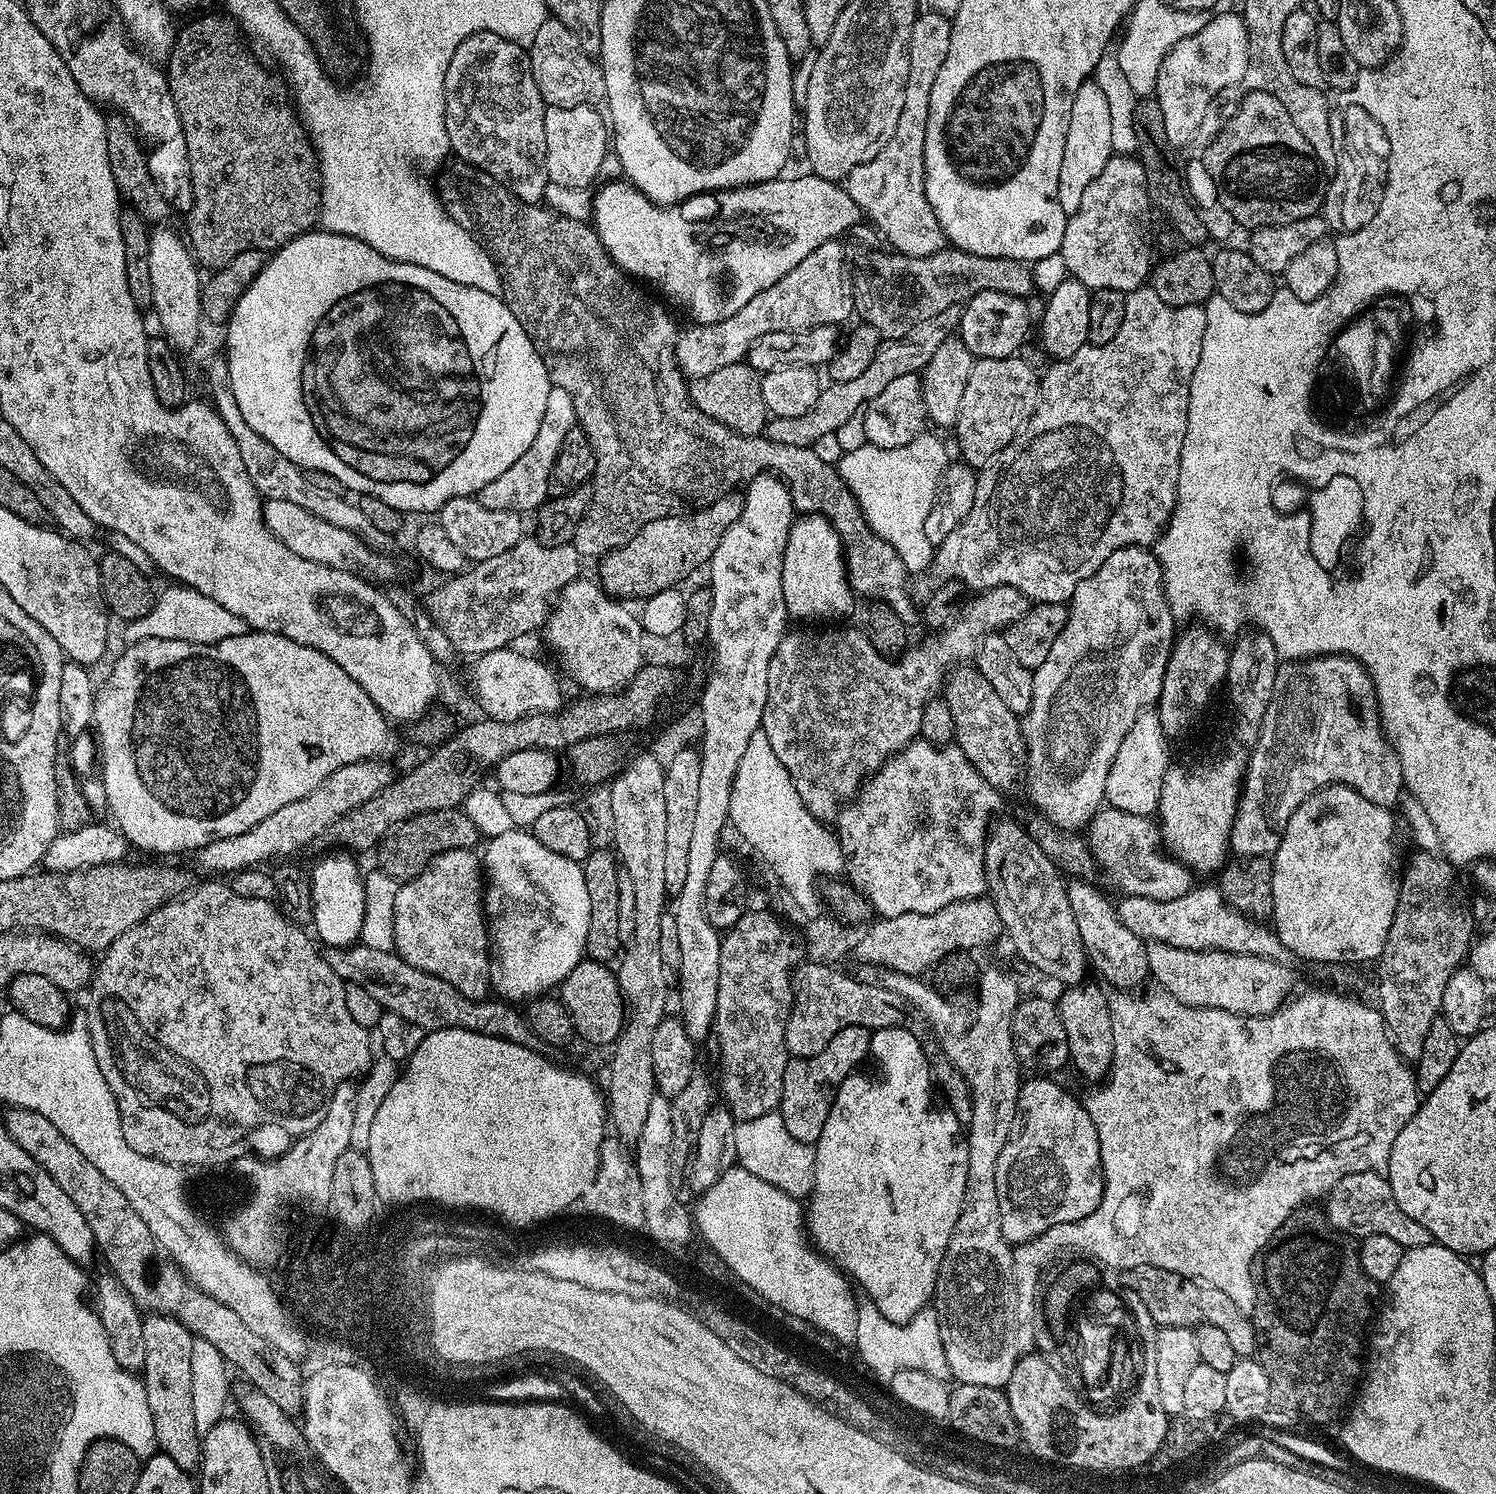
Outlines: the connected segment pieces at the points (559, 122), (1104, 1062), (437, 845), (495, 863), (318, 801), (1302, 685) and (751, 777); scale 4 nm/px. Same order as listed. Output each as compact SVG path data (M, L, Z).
M590 104L573 108L545 107L544 121L549 181L563 188L588 188L591 180L601 175L604 162L610 155L610 124L605 113Z
M1081 982L1075 986L1065 987L1061 991L1064 993L1061 994L1060 1000L1058 999L1058 1007L1060 1021L1066 1030L1066 1038L1068 1039L1071 1067L1076 1067L1086 1079L1100 1082L1107 1077L1112 1067L1114 1032L1108 1009L1109 993L1099 983L1096 983L1097 985L1088 983Z
M460 808L434 810L426 814L418 814L402 822L391 832L387 832L378 845L378 853L380 852L378 864L399 882L412 880L418 874L422 874L422 870L426 870L426 866L438 854L446 850L475 849L476 843L481 840L482 835L476 829L476 824Z
M513 830L506 834L500 834L498 837L489 839L486 845L488 845L488 849L482 852L482 871L487 884L484 893L484 914L488 922L488 939L492 958L490 962L492 992L508 1002L520 1002L516 1000L527 1002L559 989L560 983L568 977L570 970L574 970L574 966L578 966L580 961L585 959L586 930L590 930L590 894L586 890L584 870L577 861L562 858L562 854L554 854L554 850L542 846L542 842L538 842L538 838L534 838L531 831L528 830Z
M380 758L359 760L350 766L342 766L342 770L334 770L318 790L310 790L306 798L298 798L298 802L286 802L282 810L274 810L270 818L262 818L258 826L246 830L246 834L238 834L234 838L222 838L210 842L204 848L196 849L194 859L204 872L225 872L231 874L244 868L267 865L267 860L276 860L279 856L292 856L300 852L311 840L331 829L334 821L342 814L354 810L354 806L362 806L378 790L391 784L394 779L391 763Z
M1309 656L1306 660L1283 661L1276 670L1274 690L1260 733L1250 748L1234 826L1228 839L1231 851L1240 858L1271 857L1282 842L1290 814L1294 814L1310 794L1330 784L1345 784L1383 808L1396 806L1405 791L1398 754L1381 728L1374 682L1352 656Z
M763 729L754 732L742 754L730 794L729 823L768 864L774 877L777 872L816 870L829 878L845 871L847 860L836 834L810 814L794 789L789 771L774 753Z

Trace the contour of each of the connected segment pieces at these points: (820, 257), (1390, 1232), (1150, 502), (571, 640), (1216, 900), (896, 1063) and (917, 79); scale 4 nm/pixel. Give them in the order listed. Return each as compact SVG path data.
M839 239L822 243L811 254L806 254L806 258L802 258L802 262L798 262L798 266L794 266L794 270L786 274L786 278L778 278L778 282L774 282L770 290L762 290L762 294L750 298L750 302L746 302L746 306L742 306L738 314L730 314L730 318L717 324L696 324L686 329L685 332L683 329L676 337L674 349L677 368L684 373L685 377L697 380L714 374L714 370L722 370L722 366L741 363L747 357L752 344L764 334L775 331L805 332L814 326L826 326L827 324L843 325L843 320L848 315L851 317L854 312L852 303L854 276L850 271L846 252L844 256L844 248L840 244L842 243Z
M1379 1172L1346 1174L1326 1197L1326 1215L1331 1224L1345 1236L1363 1238L1386 1234L1386 1238L1394 1238L1394 1242L1401 1244L1405 1250L1433 1243L1430 1230L1414 1222L1410 1214L1402 1211L1402 1206L1398 1206L1394 1198L1394 1190L1390 1190L1387 1175Z
M1150 286L1135 288L1124 297L1126 302L1126 318L1122 318L1122 330L1110 342L1093 344L1078 350L1078 354L1070 354L1070 358L1049 363L1049 368L1042 372L1040 380L1040 398L1036 401L1036 409L1025 424L1023 430L1011 440L990 462L979 469L977 493L974 504L964 521L944 542L935 549L930 565L931 575L941 576L944 582L963 584L965 589L979 594L986 588L998 586L1014 586L1029 601L1037 604L1063 604L1071 601L1074 590L1078 590L1078 582L1090 578L1094 570L1114 554L1114 550L1122 550L1133 546L1152 546L1160 539L1160 533L1168 525L1172 511L1176 505L1178 494L1178 474L1180 473L1180 455L1182 454L1182 438L1186 438L1186 422L1188 421L1188 403L1190 402L1190 382L1194 378L1194 370L1198 366L1198 354L1202 354L1202 334L1206 334L1206 310L1203 306L1166 306L1158 294Z
M578 578L561 590L551 605L542 635L564 659L568 672L588 694L618 692L637 676L646 663L640 645L642 629L635 611L613 598L595 579Z
M1193 886L1189 892L1182 894L1182 898L1170 898L1170 902L1125 895L1121 895L1119 899L1116 913L1122 926L1126 926L1126 930L1130 930L1145 942L1157 940L1163 944L1178 946L1182 950L1205 952L1208 948L1218 948L1222 952L1234 954L1250 954L1279 961L1285 959L1284 947L1275 931L1267 923L1251 920L1248 916L1243 916L1237 908L1231 908L1219 887Z
M888 1028L888 1029L878 1029L873 1031L872 1034L872 1050L870 1053L871 1059L874 1061L876 1059L876 1064L880 1067L880 1080L871 1080L868 1076L860 1076L861 1074L853 1074L848 1076L843 1082L842 1086L838 1090L838 1094L834 1098L834 1106L830 1110L830 1114L826 1118L826 1126L824 1127L824 1132L819 1139L819 1155L816 1157L816 1165L814 1166L814 1186L812 1187L812 1195L810 1197L810 1203L806 1208L806 1232L810 1237L817 1252L828 1257L837 1268L843 1270L857 1285L858 1283L864 1287L864 1292L869 1296L867 1298L870 1304L878 1309L882 1315L890 1320L892 1323L905 1324L912 1320L916 1314L918 1314L922 1309L929 1307L930 1301L936 1295L936 1279L940 1273L940 1263L942 1258L946 1254L946 1246L950 1242L950 1234L954 1234L954 1226L958 1222L958 1214L962 1210L962 1202L964 1201L964 1195L966 1194L966 1170L968 1169L968 1142L965 1133L962 1131L962 1126L958 1122L958 1118L954 1113L947 1110L941 1110L932 1108L932 1088L934 1092L934 1081L930 1075L930 1069L928 1066L928 1059L926 1054L922 1050L920 1045L920 1037L914 1031L908 1028Z
M921 11L910 30L910 70L906 74L906 98L902 98L902 115L898 118L898 127L894 130L894 138L878 150L878 158L870 158L870 162L862 162L852 171L847 181L847 192L861 208L873 228L884 240L888 239L895 251L904 256L929 256L940 252L946 246L946 237L930 202L926 198L924 185L924 143L926 142L926 118L930 114L930 90L934 90L934 81L938 78L938 70L942 70L942 62L946 62L946 53L950 51L950 34L952 21L940 12Z

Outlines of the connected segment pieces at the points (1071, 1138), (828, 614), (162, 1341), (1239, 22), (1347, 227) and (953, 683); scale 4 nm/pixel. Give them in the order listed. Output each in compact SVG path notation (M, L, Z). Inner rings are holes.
M1036 1074L1033 1080L1025 1079L1019 1085L1020 1093L1016 1096L1016 1112L1012 1116L1012 1128L1008 1131L1006 1138L1006 1146L1002 1146L1002 1154L998 1154L998 1170L994 1174L994 1182L998 1182L998 1206L1002 1214L1002 1234L1005 1240L1013 1246L1027 1244L1041 1236L1046 1230L1050 1230L1059 1224L1069 1224L1070 1222L1078 1222L1082 1218L1086 1218L1090 1214L1094 1214L1094 1210L1102 1202L1102 1194L1104 1193L1104 1171L1100 1165L1100 1147L1098 1146L1098 1130L1094 1130L1094 1122L1090 1118L1090 1114L1085 1110L1083 1103L1079 1099L1075 1100L1066 1089L1060 1084L1055 1084L1052 1080L1047 1080L1047 1075Z
M820 513L795 519L788 531L782 564L782 594L791 619L818 620L846 615L856 602L848 584L843 544L832 522Z
M152 1314L142 1326L142 1339L146 1346L146 1362L142 1369L142 1383L146 1402L154 1418L154 1434L159 1451L174 1458L182 1471L195 1473L200 1467L202 1436L194 1420L192 1397L192 1333L169 1316Z
M1233 10L1222 14L1221 16L1213 15L1210 22L1206 22L1206 26L1202 26L1202 30L1198 30L1198 34L1194 34L1190 38L1182 38L1180 42L1175 44L1170 50L1170 54L1166 54L1166 58L1162 62L1162 70L1158 70L1158 82L1156 83L1156 90L1154 98L1158 102L1158 106L1162 106L1162 118L1166 121L1166 138L1169 145L1173 149L1184 148L1196 136L1196 131L1204 124L1204 119L1208 116L1208 107L1212 104L1212 99L1215 98L1219 92L1224 92L1227 88L1232 88L1235 84L1239 85L1246 74L1246 62L1248 61L1248 31L1244 25L1244 17L1239 11Z
M1348 102L1345 108L1336 108L1332 113L1332 137L1336 143L1336 167L1324 189L1322 215L1333 233L1356 232L1374 214L1382 202L1388 173L1390 142L1378 122L1362 110L1362 106Z
M975 666L955 668L947 673L942 685L942 697L950 708L954 722L955 747L966 754L978 774L982 774L982 778L986 778L992 788L1012 788L1019 782L1020 775L1022 780L1028 762L1028 747L1024 741L1021 717L1012 712L1010 706L1002 702L1002 698L998 698L994 686L982 678Z

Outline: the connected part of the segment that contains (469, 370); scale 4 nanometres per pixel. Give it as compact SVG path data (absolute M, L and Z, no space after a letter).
M323 230L304 232L300 236L295 236L289 244L275 249L267 257L264 268L253 278L248 288L232 307L232 314L226 323L226 330L228 330L228 353L226 353L228 388L234 390L234 399L238 402L238 407L242 409L242 418L246 418L246 422L250 422L250 426L254 426L254 430L258 430L258 434L262 434L262 438L266 438L266 442L270 442L270 446L274 446L274 450L278 450L280 454L290 458L290 462L294 462L299 468L308 472L334 474L334 478L338 478L338 482L342 482L349 493L356 492L355 494L360 496L382 498L382 502L394 506L405 514L411 514L411 512L439 513L441 506L450 502L450 498L476 496L483 488L490 486L490 482L494 482L494 478L499 478L504 471L510 470L510 466L514 466L514 462L518 462L518 458L522 458L522 454L526 454L526 450L530 450L530 442L534 442L534 438L538 438L538 426L542 426L542 413L546 410L546 394L550 394L550 390L553 388L538 350L530 342L526 330L522 330L518 318L514 318L514 314L510 314L510 310L505 306L500 296L486 294L486 290L478 290L474 286L466 286L462 282L450 282L450 278L442 278L442 274L434 274L434 270L426 270L426 266L392 260L388 256L383 256L378 250L374 250L366 242L353 236L343 236L337 232Z

